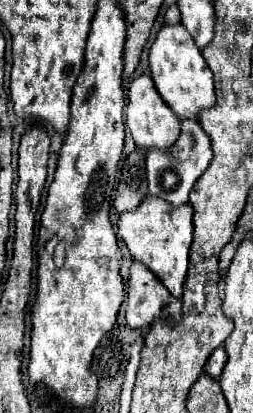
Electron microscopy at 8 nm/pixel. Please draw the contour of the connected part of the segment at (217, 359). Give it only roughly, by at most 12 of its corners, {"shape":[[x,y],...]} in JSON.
{"shape":[[224,347],[214,349],[204,373],[218,379],[226,365]]}

